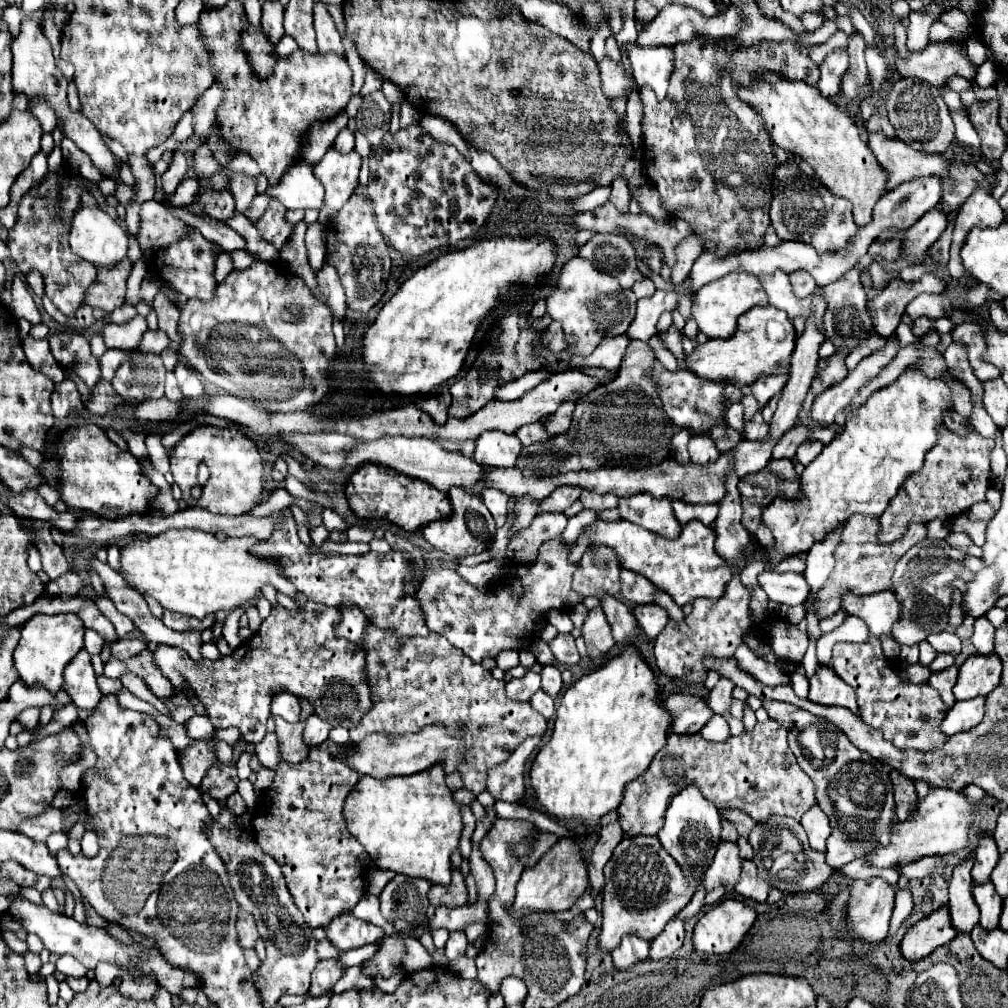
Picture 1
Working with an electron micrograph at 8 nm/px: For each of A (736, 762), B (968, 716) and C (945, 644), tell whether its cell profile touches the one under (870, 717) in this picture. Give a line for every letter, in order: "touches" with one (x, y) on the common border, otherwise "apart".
A: apart
B: touches (941, 722)
C: apart

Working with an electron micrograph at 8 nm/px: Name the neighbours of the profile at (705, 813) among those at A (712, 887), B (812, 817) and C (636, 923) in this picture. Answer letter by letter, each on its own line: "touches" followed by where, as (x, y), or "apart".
A: touches (712, 859)
B: apart
C: touches (675, 860)

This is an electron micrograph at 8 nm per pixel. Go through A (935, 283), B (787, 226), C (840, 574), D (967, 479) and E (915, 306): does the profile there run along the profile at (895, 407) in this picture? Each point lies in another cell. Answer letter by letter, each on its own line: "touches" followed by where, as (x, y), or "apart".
A: apart
B: apart
C: touches (860, 513)
D: touches (913, 472)
E: apart

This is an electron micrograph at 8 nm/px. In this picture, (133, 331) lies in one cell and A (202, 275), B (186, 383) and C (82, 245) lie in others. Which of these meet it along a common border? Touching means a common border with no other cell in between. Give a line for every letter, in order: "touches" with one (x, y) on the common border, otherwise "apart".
A: apart
B: apart
C: apart

